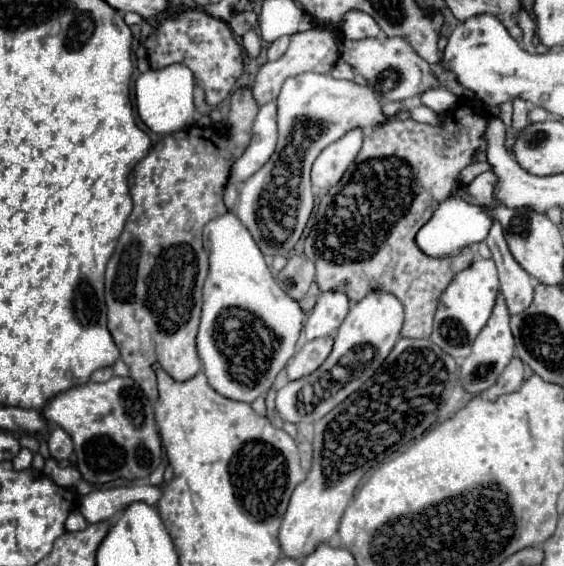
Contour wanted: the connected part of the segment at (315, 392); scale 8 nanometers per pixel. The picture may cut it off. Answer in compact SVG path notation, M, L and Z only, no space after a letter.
M385 291L369 293L361 301L353 303L345 321L341 323L335 345L327 361L307 377L289 381L277 391L277 411L283 421L289 423L315 423L325 417L333 407L347 399L355 389L359 389L385 361L389 351L399 339L403 325L403 307L401 303Z

